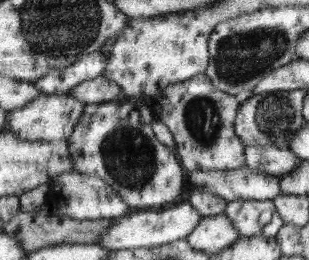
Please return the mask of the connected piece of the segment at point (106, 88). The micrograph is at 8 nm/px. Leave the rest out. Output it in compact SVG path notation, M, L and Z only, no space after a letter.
M103 76L81 82L69 91L69 95L80 99L85 104L115 102L120 94L121 88L119 88L119 84L109 82Z

